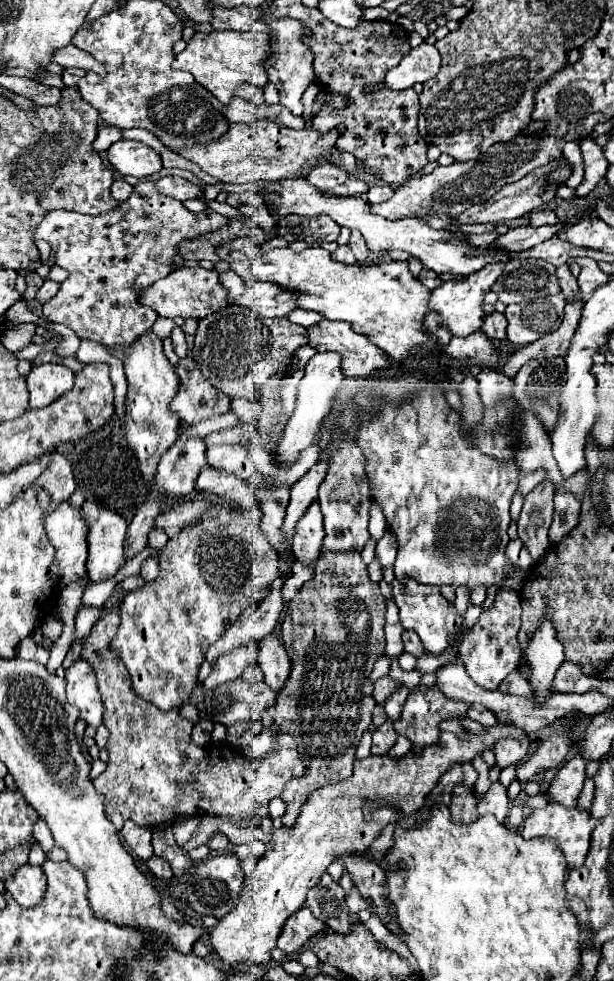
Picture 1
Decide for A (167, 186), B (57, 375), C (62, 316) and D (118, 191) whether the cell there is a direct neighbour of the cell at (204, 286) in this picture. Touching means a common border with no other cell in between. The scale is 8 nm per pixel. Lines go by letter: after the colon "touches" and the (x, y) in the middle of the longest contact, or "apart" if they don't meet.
A: apart
B: apart
C: touches (146, 287)
D: apart

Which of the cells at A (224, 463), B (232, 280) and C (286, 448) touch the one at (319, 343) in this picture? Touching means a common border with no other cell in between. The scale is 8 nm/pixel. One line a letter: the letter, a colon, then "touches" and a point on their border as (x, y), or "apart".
A: apart
B: apart
C: touches (338, 354)

